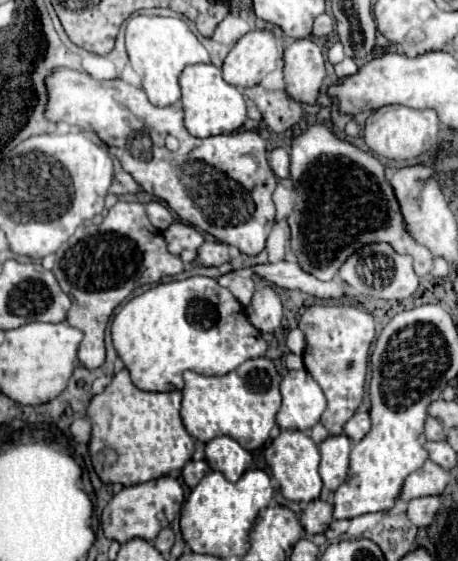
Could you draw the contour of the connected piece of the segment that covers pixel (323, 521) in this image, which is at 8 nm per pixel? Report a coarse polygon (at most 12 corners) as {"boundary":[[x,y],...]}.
{"boundary":[[315,499],[299,521],[309,535],[323,533],[333,519],[333,507]]}

